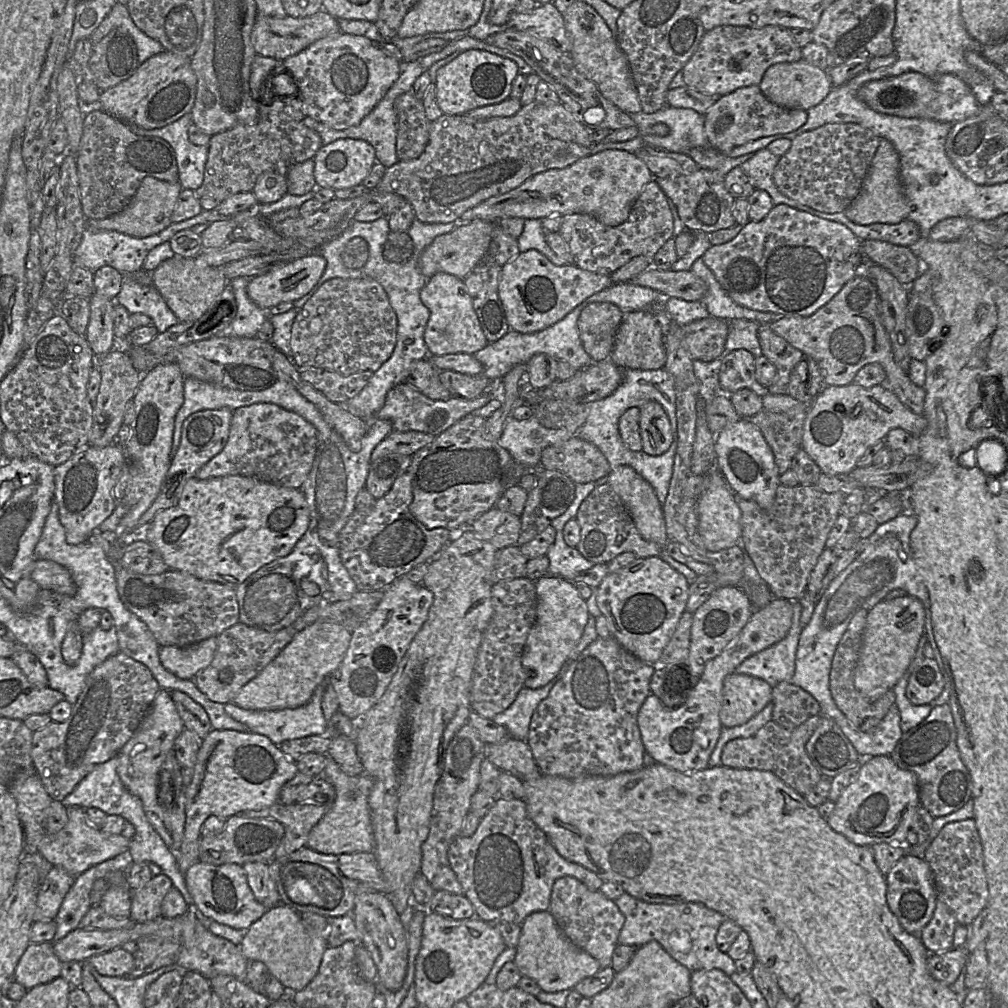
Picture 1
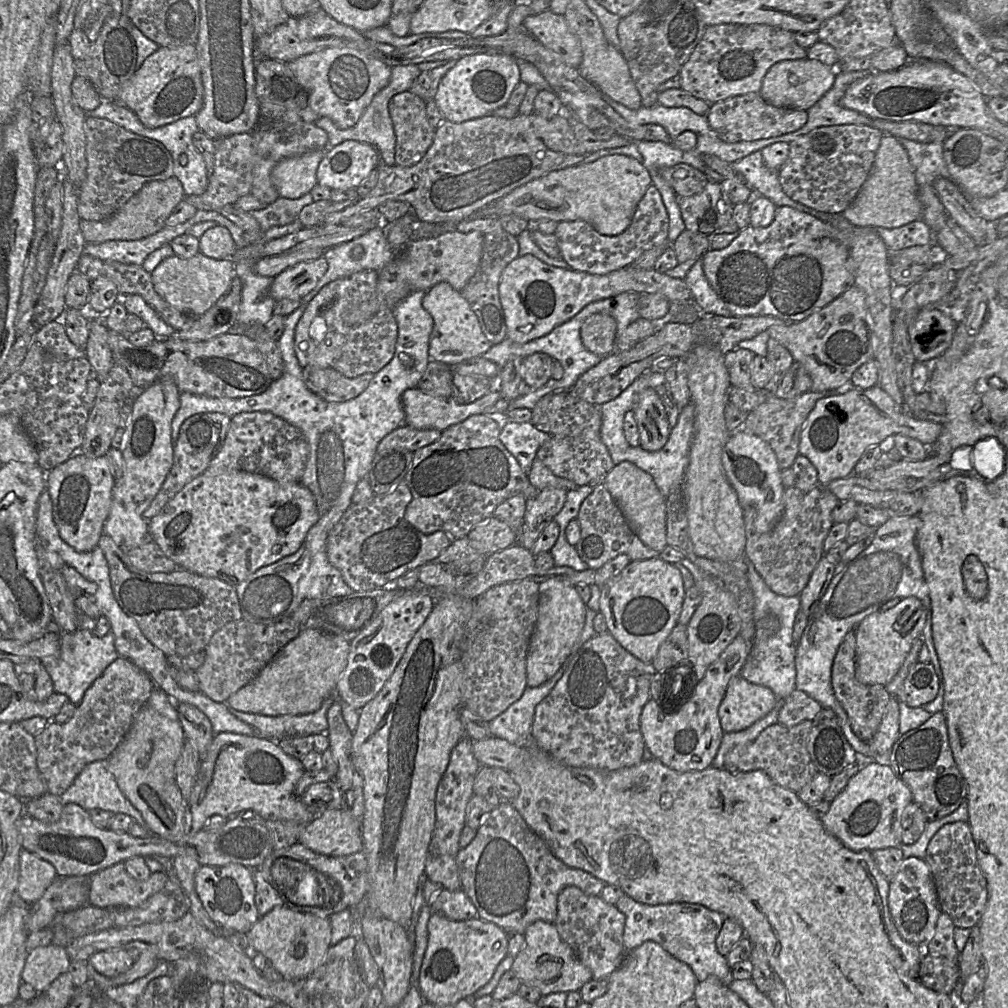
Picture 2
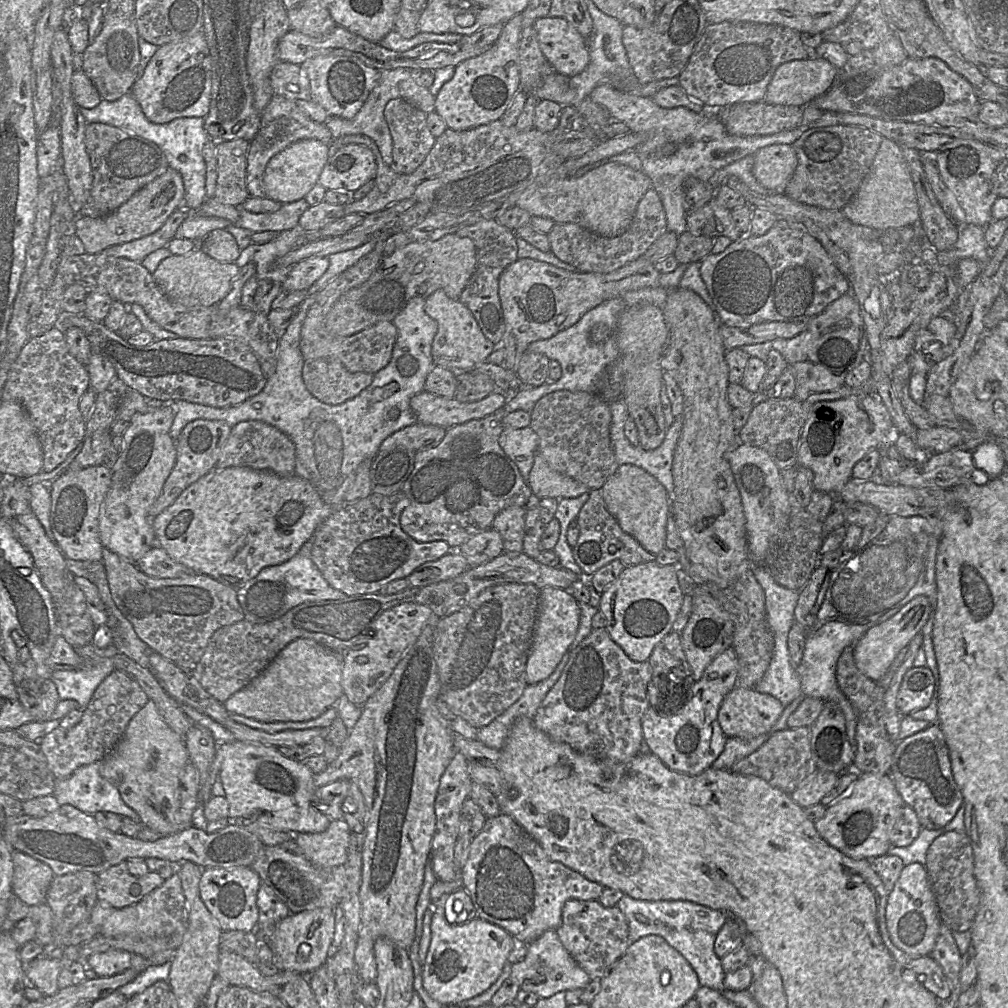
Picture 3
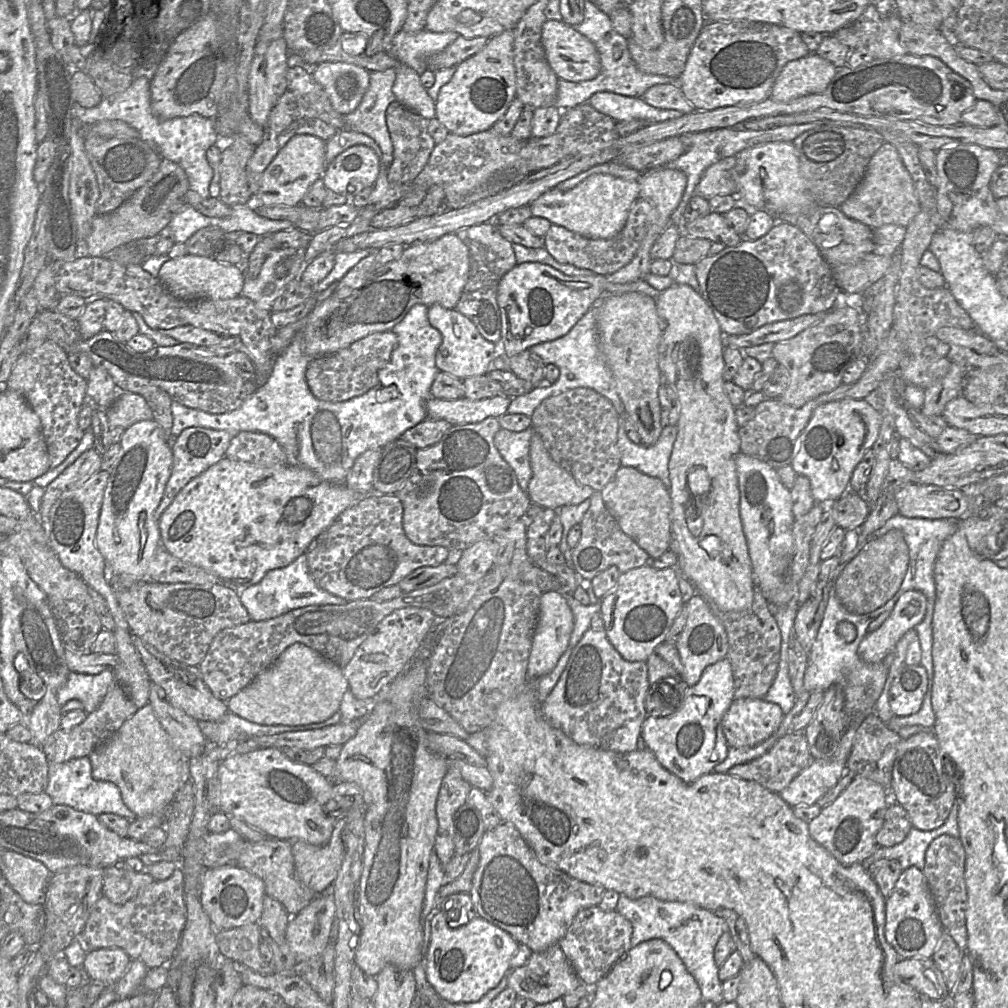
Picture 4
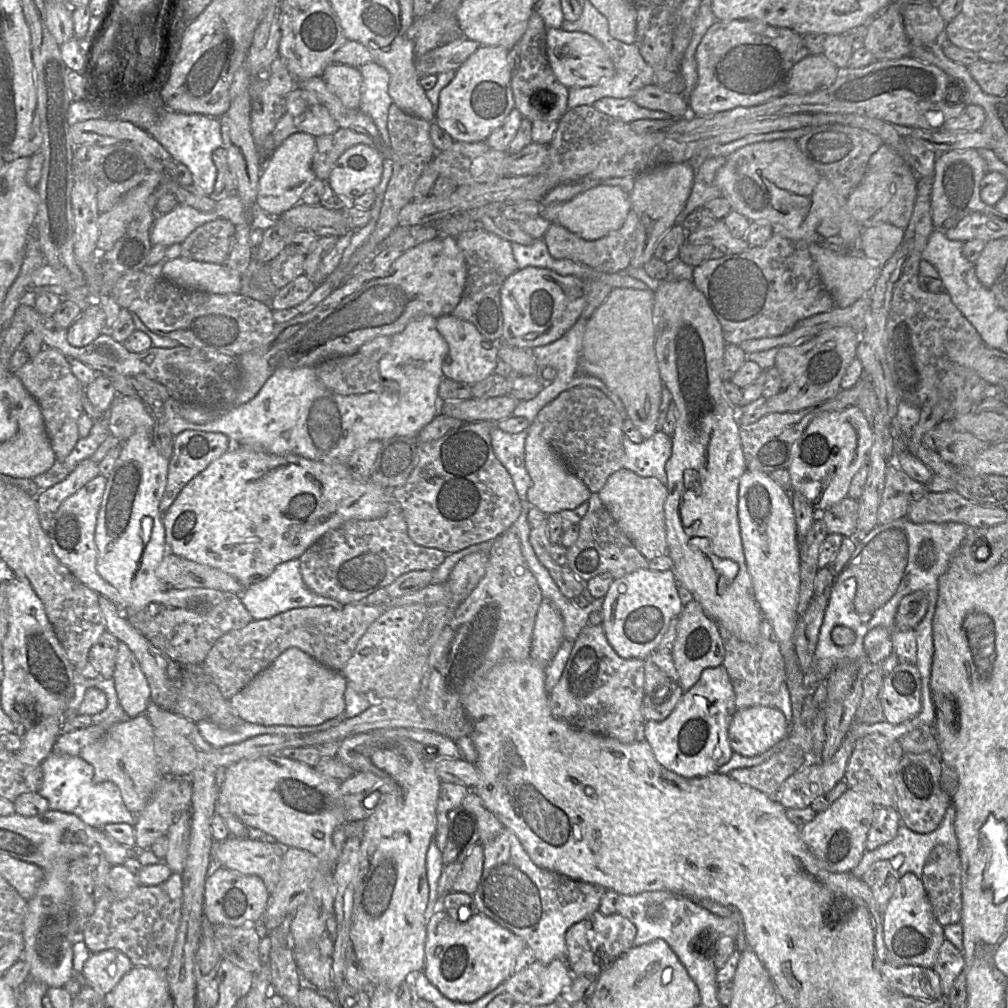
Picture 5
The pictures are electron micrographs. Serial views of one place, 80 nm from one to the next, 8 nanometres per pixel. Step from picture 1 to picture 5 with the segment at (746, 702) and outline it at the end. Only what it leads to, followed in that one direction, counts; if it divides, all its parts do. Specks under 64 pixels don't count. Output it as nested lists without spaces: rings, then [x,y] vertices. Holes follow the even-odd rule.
[[[774,706],[736,709],[728,726],[728,740],[733,752],[743,756],[763,753],[788,736],[789,722]]]

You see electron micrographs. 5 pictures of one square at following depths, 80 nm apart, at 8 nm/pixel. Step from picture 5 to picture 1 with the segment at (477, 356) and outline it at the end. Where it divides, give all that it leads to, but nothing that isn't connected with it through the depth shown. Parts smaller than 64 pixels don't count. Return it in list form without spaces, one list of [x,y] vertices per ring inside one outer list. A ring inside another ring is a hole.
[[[437,273],[429,278],[421,289],[420,299],[430,311],[424,331],[429,355],[455,353],[474,355],[488,344],[463,279],[447,273]]]

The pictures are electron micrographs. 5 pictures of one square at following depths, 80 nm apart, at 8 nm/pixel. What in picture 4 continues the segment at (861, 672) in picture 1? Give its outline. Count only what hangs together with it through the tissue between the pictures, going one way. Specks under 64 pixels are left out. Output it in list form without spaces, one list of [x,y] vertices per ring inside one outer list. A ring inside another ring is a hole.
[[[915,590],[905,592],[896,602],[890,616],[875,631],[867,633],[858,647],[858,656],[866,663],[882,662],[898,641],[922,622],[927,599]]]

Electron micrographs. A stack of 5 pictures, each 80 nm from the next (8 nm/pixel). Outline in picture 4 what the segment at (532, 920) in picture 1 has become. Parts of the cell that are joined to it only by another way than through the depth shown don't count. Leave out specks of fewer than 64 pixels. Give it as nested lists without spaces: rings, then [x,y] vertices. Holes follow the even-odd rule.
[[[556,944],[544,952],[532,952],[526,964],[511,969],[507,986],[513,989],[519,997],[528,998],[537,1004],[546,1004],[562,998],[581,984],[563,950],[559,944]]]

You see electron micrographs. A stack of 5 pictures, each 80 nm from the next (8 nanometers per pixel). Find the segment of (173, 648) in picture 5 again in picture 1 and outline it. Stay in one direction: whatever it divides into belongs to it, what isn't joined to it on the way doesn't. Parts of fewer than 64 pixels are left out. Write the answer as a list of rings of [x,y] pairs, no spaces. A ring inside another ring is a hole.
[[[102,531],[99,534],[103,550],[115,568],[121,601],[148,626],[159,646],[187,647],[212,636],[217,637],[239,622],[235,588],[173,569],[155,575],[134,573],[120,562],[126,547],[122,544],[121,534],[118,531]]]

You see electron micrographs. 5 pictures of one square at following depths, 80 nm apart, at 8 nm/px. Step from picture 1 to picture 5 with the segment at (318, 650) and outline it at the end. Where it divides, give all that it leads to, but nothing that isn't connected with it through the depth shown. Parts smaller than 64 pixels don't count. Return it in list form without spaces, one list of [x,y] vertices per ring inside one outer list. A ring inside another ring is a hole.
[[[292,647],[233,695],[229,704],[235,715],[246,723],[263,726],[316,726],[342,717],[347,685],[341,672],[325,667],[304,651]]]

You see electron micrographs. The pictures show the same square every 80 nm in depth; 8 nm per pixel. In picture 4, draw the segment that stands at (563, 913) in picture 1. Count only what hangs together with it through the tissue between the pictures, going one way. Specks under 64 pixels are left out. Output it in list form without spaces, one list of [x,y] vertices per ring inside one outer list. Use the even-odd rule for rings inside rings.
[[[592,906],[577,913],[565,936],[558,944],[580,981],[589,987],[594,987],[632,948],[632,932],[631,922],[616,910],[605,912],[599,906]]]

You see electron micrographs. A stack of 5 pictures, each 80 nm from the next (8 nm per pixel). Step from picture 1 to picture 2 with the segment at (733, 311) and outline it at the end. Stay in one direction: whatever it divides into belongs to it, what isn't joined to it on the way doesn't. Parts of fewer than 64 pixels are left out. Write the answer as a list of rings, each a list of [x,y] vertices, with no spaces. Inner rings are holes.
[[[698,259],[693,264],[684,280],[691,292],[693,302],[703,313],[731,316],[723,301],[710,286],[703,270],[702,259]]]

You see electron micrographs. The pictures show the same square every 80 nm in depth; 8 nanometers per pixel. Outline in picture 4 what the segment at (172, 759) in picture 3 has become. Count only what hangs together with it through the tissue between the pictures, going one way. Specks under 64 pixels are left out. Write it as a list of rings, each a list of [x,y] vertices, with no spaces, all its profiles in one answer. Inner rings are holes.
[[[151,705],[126,720],[103,744],[88,756],[92,777],[97,781],[115,784],[124,804],[138,818],[164,814],[182,784],[189,779],[189,759],[173,745],[161,726]]]

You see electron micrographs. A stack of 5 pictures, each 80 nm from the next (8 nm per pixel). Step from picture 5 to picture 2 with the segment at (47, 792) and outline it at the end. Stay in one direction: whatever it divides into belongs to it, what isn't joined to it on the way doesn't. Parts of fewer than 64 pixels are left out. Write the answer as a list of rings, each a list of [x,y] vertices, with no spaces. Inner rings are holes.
[[[108,760],[87,764],[59,799],[62,805],[75,803],[86,811],[103,809],[114,814],[127,814],[139,825],[146,827],[141,813],[123,795],[109,772]]]

